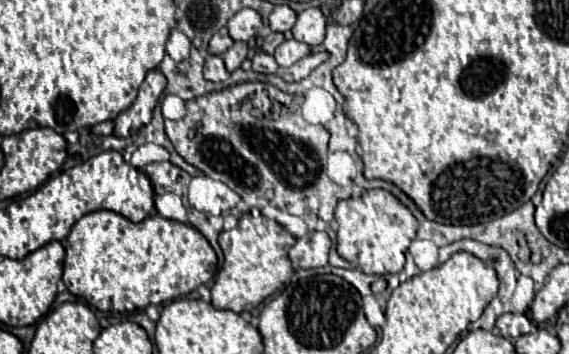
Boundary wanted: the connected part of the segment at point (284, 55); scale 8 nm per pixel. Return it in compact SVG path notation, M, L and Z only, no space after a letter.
M285 39L277 49L275 49L275 59L279 67L291 67L299 59L311 53L311 47L307 43L301 43L297 39Z

